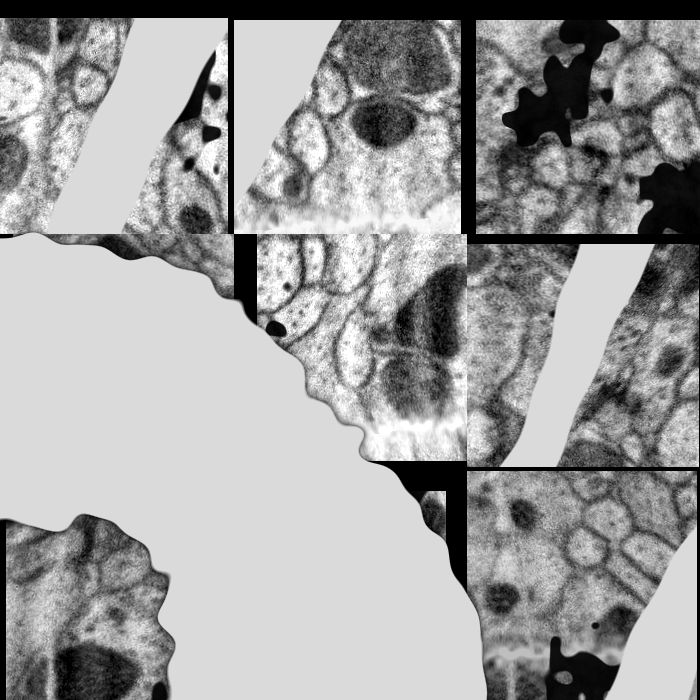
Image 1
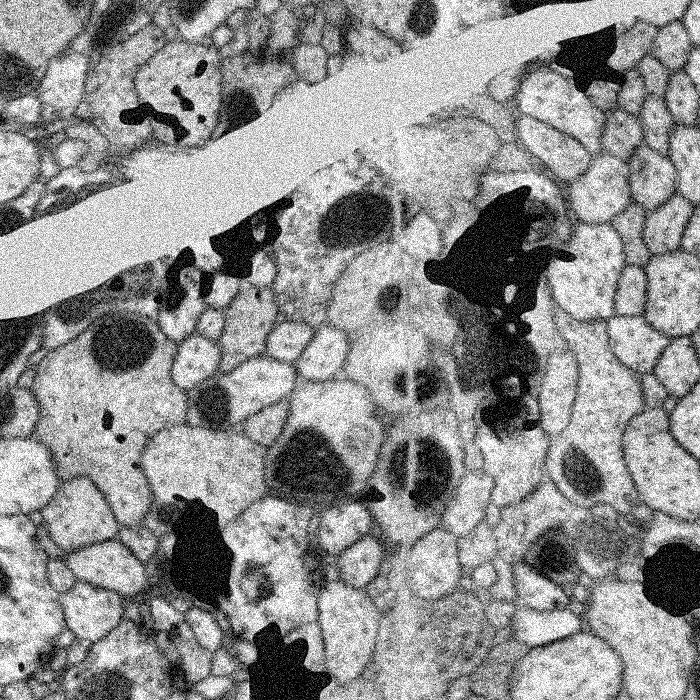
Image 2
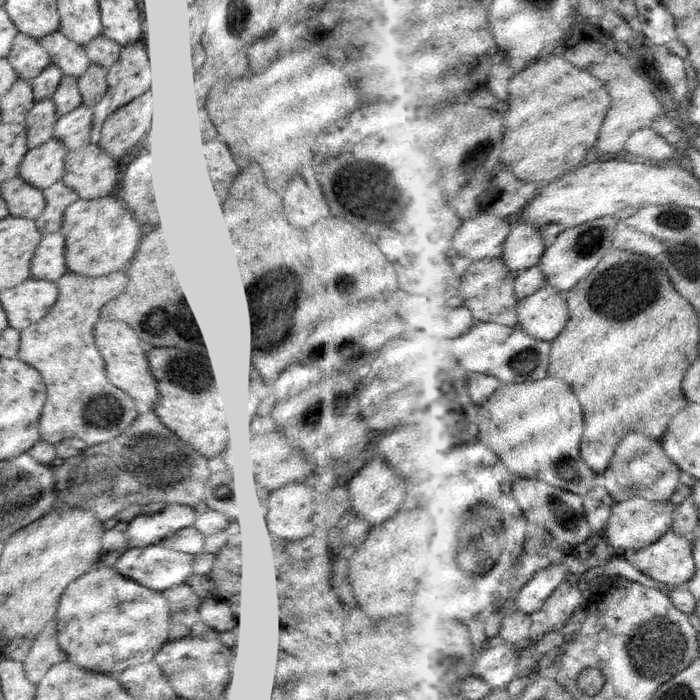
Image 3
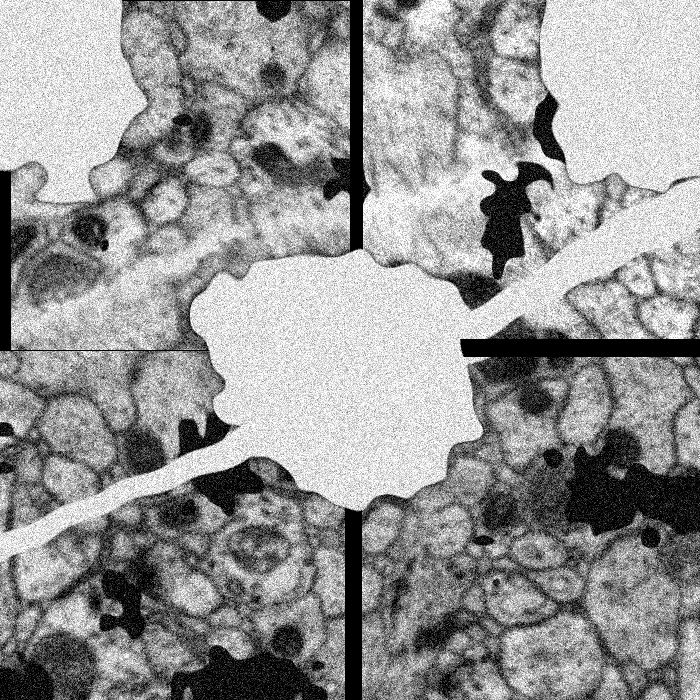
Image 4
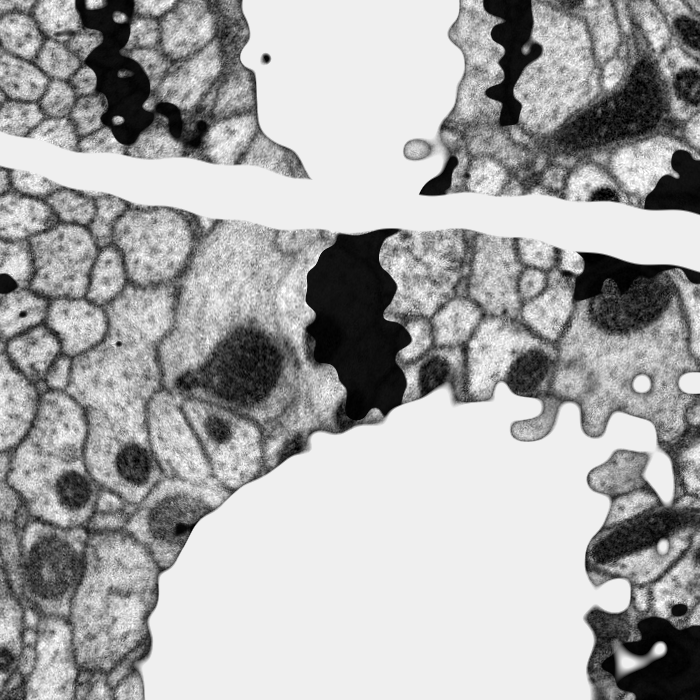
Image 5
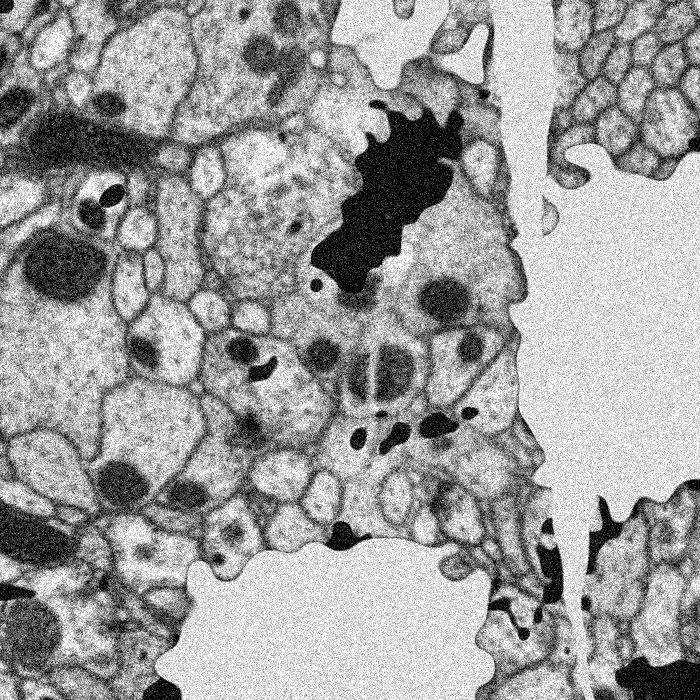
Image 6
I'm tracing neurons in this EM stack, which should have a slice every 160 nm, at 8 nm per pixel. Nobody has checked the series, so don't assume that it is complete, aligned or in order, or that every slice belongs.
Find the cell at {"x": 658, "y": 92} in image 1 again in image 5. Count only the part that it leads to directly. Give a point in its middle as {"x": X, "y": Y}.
{"x": 626, "y": 507}

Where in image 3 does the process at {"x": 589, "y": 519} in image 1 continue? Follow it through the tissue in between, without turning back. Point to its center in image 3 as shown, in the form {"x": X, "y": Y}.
{"x": 449, "y": 322}

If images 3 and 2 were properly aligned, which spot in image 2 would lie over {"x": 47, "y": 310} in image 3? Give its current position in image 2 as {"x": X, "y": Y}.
{"x": 614, "y": 349}

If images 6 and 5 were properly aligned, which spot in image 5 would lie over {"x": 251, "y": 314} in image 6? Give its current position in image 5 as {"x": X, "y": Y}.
{"x": 419, "y": 326}

